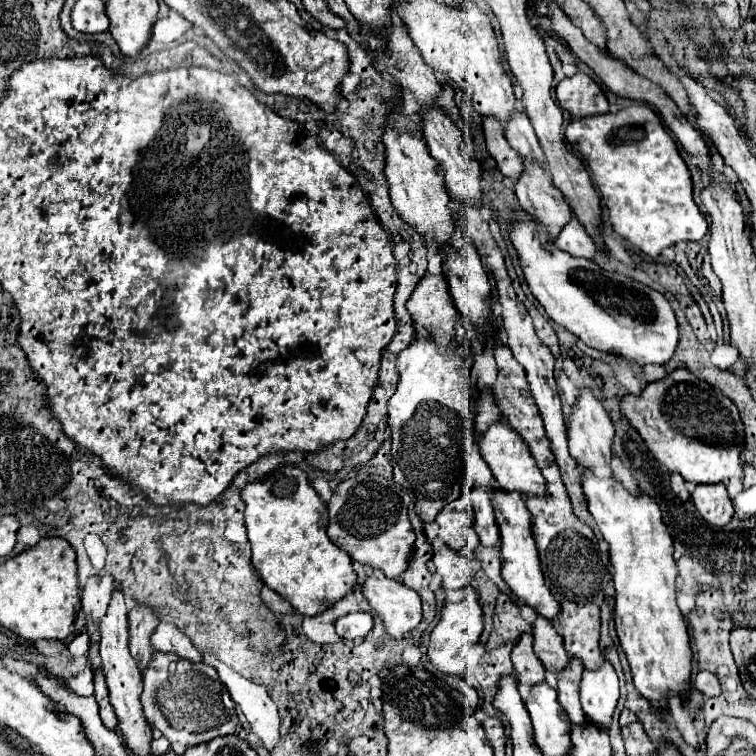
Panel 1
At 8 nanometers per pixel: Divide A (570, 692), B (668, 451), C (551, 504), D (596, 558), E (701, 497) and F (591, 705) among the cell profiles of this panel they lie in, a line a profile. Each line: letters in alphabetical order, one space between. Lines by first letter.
A
B
C D
E
F

